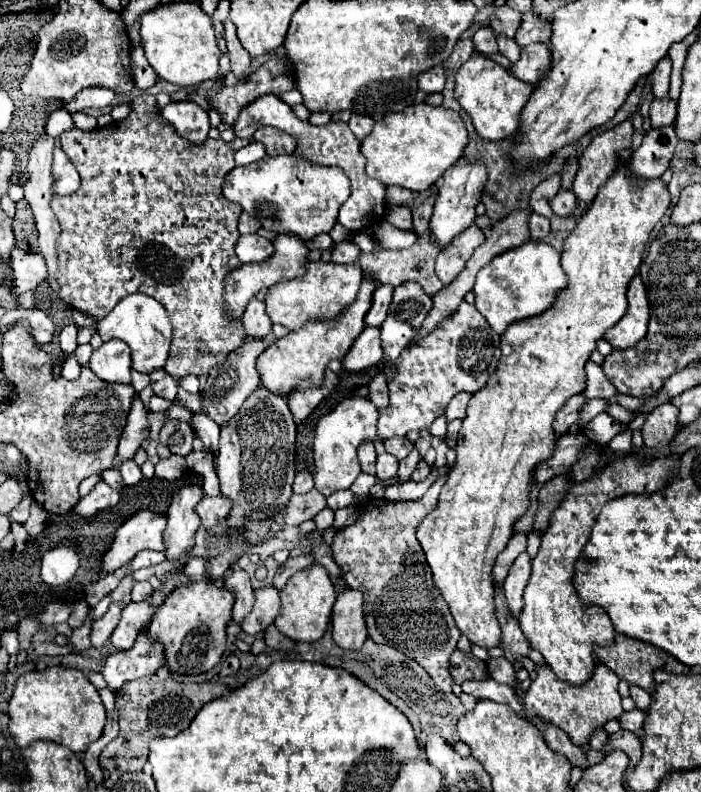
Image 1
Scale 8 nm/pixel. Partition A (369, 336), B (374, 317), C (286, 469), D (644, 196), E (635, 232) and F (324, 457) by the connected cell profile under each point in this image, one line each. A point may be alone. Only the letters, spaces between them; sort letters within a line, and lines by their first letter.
A
B
C
D E
F

